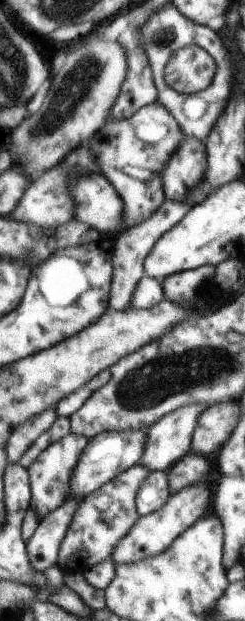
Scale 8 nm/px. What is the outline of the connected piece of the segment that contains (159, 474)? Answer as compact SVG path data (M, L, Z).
M156 470L149 473L136 494L138 515L147 516L158 511L170 497L168 473Z

